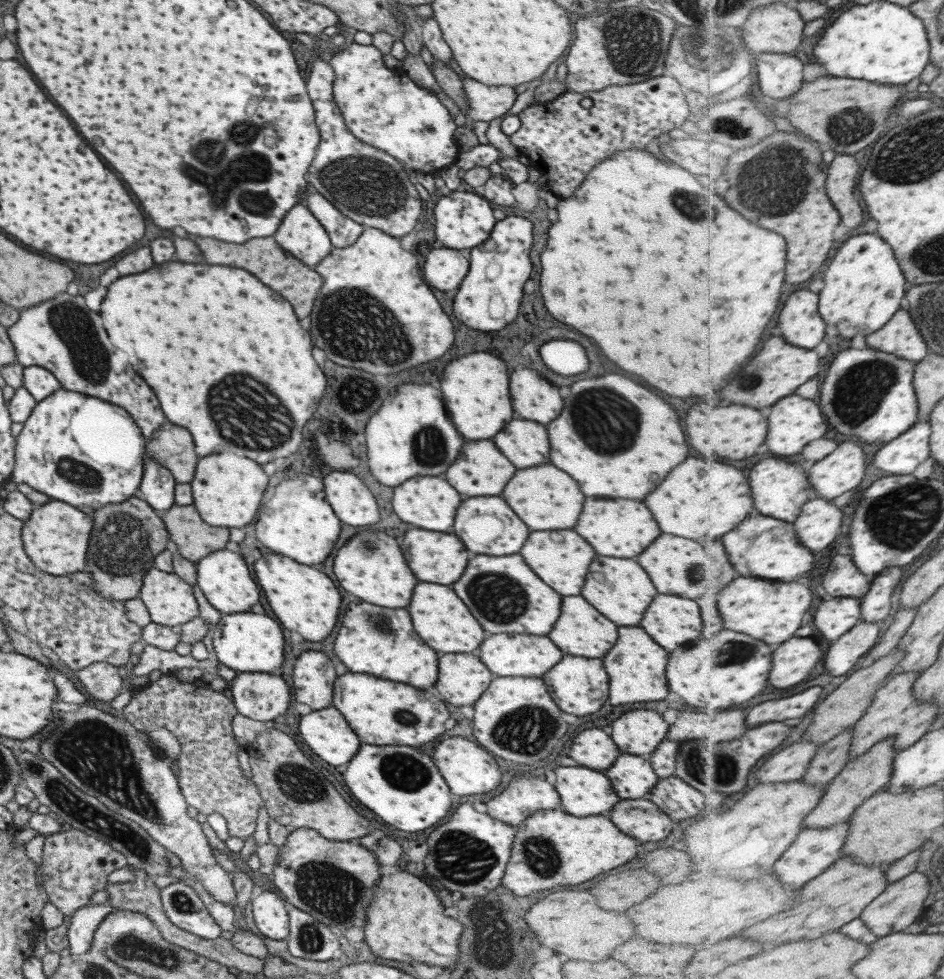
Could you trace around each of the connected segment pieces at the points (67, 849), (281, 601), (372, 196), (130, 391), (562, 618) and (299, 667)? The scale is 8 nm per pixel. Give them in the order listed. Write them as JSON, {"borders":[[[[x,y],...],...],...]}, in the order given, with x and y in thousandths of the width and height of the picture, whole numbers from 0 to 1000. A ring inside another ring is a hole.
{"borders":[[[[73,847],[50,853],[44,866],[44,908],[50,919],[65,934],[75,937],[82,928],[94,923],[94,915],[114,904],[113,894],[124,887],[136,885],[130,872],[119,868],[106,857],[85,848]]],[[[279,568],[268,576],[272,599],[279,603],[283,619],[293,629],[293,635],[308,644],[317,646],[327,656],[338,656],[355,641],[361,609],[353,594],[338,582],[319,578],[302,568]]],[[[334,60],[323,87],[339,139],[323,184],[361,219],[386,232],[424,243],[438,235],[448,219],[448,207],[427,168],[396,149],[376,141],[353,102],[354,74],[347,63]]],[[[63,300],[63,302],[52,305],[50,308],[22,316],[19,320],[18,328],[14,329],[14,332],[7,336],[7,341],[15,353],[16,368],[19,372],[24,375],[41,374],[50,377],[60,387],[65,397],[82,399],[127,415],[133,422],[137,422],[155,449],[164,442],[167,435],[175,429],[171,419],[168,419],[168,411],[166,411],[164,402],[158,398],[158,394],[145,382],[141,384],[141,376],[137,374],[132,362],[128,362],[128,358],[122,358],[115,351],[111,337],[107,333],[105,321],[96,319],[88,311],[86,302]]],[[[599,609],[599,611],[594,611],[594,627],[592,627],[586,644],[579,648],[579,652],[596,668],[635,672],[649,660],[654,646],[649,644],[649,637],[643,631],[639,631],[632,623],[628,623],[615,609]]],[[[321,666],[310,680],[310,713],[340,725],[351,719],[351,701],[355,684],[351,674],[340,666]]]]}

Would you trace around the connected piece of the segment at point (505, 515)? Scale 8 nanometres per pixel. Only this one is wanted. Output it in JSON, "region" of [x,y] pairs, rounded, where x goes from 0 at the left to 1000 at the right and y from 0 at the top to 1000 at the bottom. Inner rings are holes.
{"region":[[[514,507],[514,509],[495,509],[486,515],[480,533],[480,545],[490,554],[495,562],[503,566],[537,568],[537,566],[546,566],[554,558],[560,541],[529,507]]]}

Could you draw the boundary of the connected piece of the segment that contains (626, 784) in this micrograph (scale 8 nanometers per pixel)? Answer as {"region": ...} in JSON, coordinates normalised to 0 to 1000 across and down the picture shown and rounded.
{"region":[[[658,770],[641,793],[656,815],[679,815],[696,799],[688,778],[671,770]]]}

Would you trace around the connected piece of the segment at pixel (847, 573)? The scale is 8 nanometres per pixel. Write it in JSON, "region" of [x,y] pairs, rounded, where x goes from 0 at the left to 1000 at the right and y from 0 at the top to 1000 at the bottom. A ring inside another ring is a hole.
{"region":[[[885,568],[880,582],[874,586],[874,603],[880,609],[914,611],[924,598],[923,590],[916,588],[901,568]]]}

